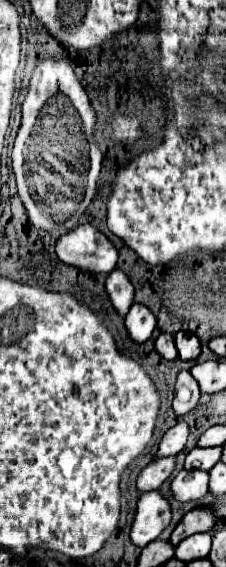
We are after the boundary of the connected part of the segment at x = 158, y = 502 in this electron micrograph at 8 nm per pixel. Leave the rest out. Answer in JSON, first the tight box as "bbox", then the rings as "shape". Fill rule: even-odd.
{"bbox":[130,490,172,548],"shape":[[[158,490],[144,492],[138,500],[138,510],[132,524],[130,540],[136,546],[144,548],[164,532],[164,528],[170,524],[170,518],[172,518],[172,508],[166,496]]]}

